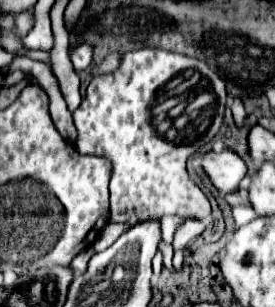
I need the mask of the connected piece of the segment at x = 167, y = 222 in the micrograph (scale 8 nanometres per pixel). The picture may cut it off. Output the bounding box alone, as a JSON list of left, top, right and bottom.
[162,215,190,243]

